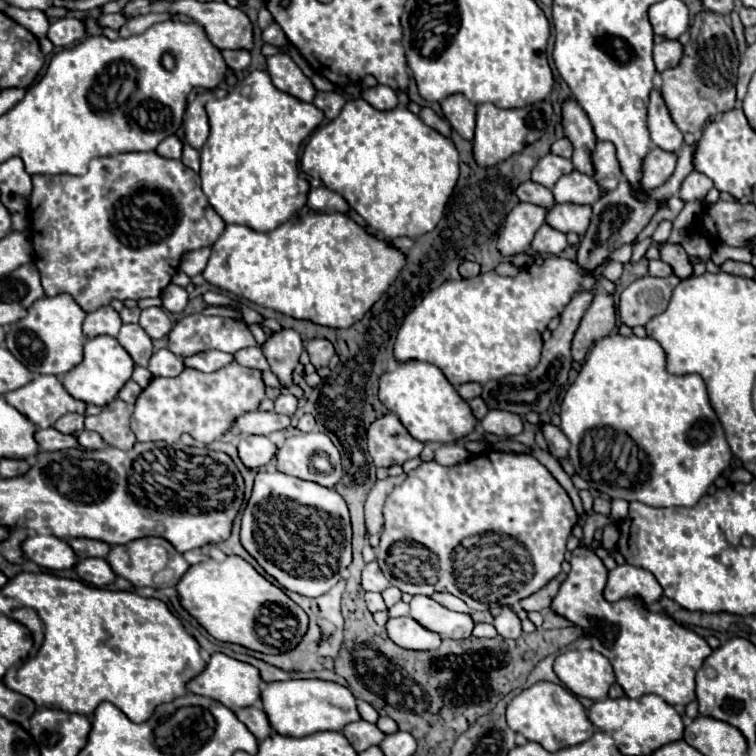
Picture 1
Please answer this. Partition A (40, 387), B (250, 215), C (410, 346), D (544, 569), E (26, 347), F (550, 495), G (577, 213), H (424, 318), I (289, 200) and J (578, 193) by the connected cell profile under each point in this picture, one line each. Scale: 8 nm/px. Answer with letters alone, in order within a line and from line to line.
A
B I
C H
D F
E
G
J

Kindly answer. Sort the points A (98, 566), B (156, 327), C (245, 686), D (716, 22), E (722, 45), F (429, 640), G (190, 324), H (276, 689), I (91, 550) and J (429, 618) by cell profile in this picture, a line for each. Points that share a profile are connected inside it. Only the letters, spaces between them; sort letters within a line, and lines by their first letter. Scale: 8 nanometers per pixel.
A
B
C
D E
F
G
H
I
J

